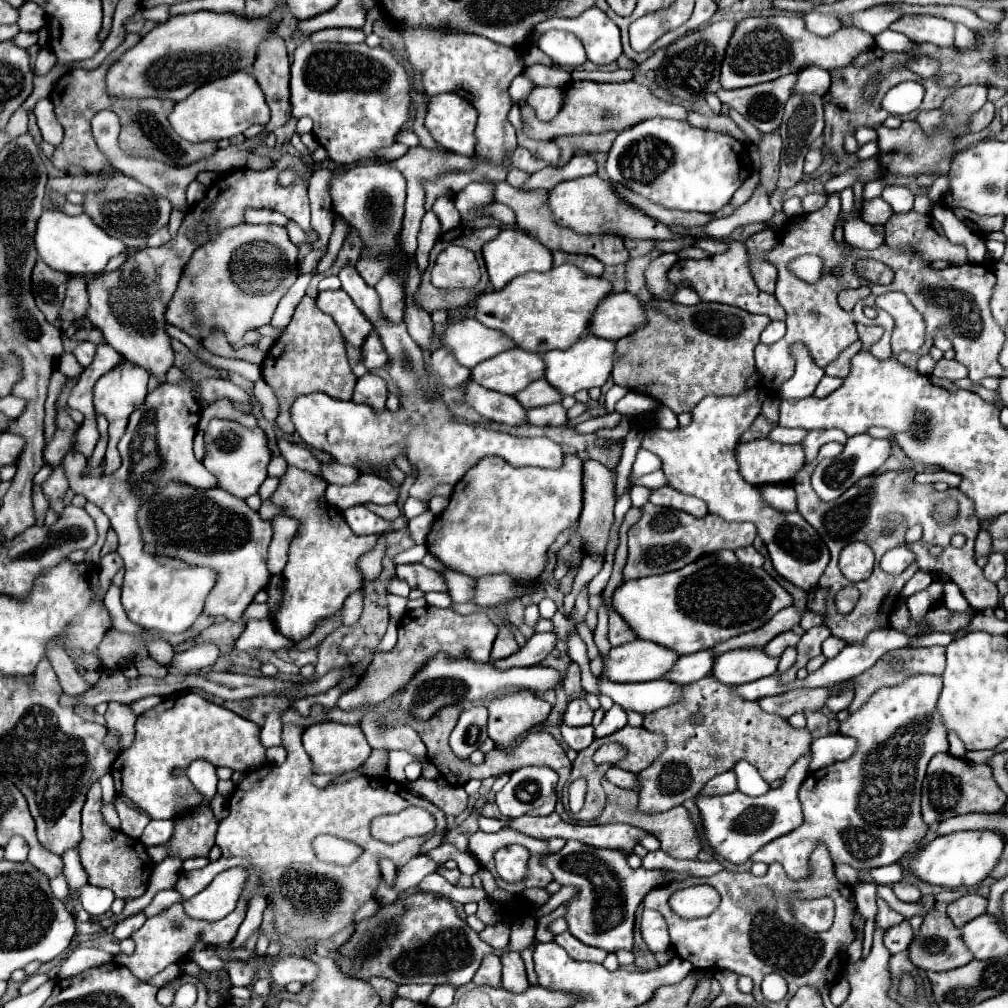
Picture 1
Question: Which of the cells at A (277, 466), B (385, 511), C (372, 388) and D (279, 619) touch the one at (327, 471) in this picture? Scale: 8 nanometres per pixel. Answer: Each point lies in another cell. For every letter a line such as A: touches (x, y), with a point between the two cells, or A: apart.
A: apart
B: apart
C: apart
D: touches (324, 480)

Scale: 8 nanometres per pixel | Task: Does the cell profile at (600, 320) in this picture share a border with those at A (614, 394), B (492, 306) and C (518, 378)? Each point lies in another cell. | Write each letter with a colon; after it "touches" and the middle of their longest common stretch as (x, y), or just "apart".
A: apart
B: touches (594, 310)
C: apart

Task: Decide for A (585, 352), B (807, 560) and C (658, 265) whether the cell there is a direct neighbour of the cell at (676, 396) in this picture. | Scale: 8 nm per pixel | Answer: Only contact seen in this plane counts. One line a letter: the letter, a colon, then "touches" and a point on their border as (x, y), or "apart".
A: touches (613, 358)
B: touches (716, 395)
C: touches (661, 298)

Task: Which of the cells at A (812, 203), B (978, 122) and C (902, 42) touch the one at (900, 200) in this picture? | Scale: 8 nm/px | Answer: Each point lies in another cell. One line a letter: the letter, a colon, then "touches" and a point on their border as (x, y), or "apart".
A: apart
B: apart
C: apart

